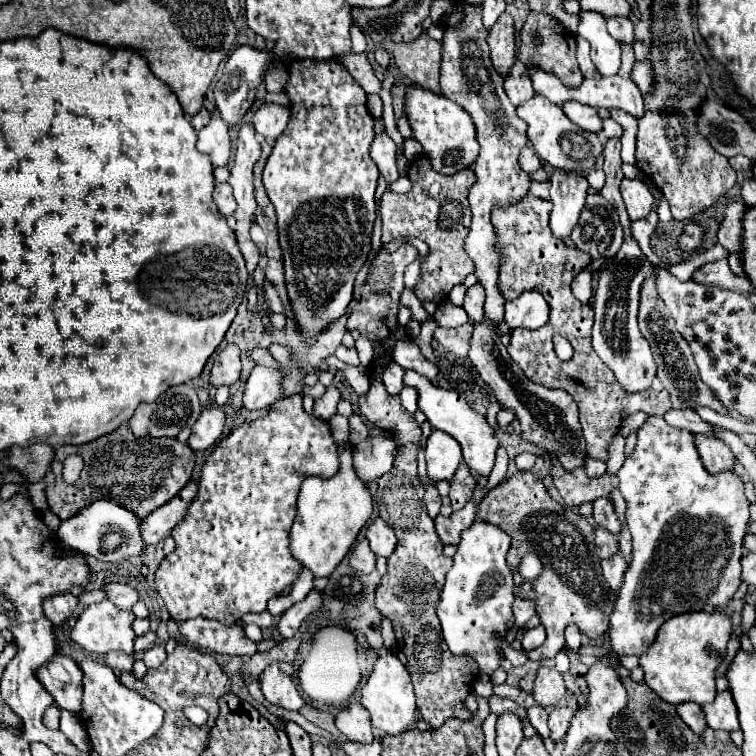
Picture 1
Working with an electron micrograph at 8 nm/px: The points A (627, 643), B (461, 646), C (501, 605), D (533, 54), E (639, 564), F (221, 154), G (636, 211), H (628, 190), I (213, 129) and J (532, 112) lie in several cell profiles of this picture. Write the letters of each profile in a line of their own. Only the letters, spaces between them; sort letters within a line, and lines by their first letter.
A E
B C
D
F I
G H
J

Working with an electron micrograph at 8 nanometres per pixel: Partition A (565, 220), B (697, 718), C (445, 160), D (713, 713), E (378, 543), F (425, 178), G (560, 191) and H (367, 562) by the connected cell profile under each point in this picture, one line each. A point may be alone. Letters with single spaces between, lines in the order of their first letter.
A G
B
C
D
E
F
H

